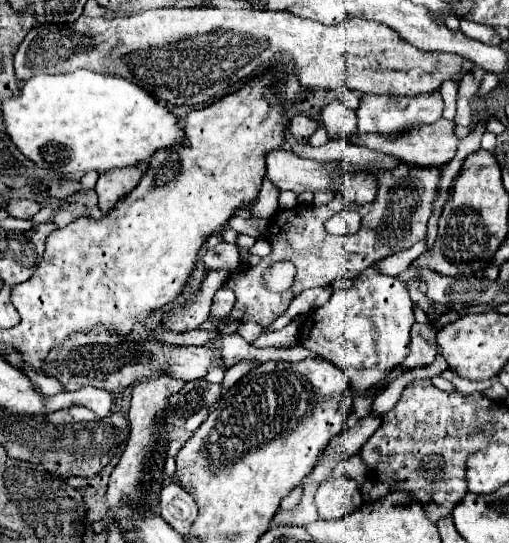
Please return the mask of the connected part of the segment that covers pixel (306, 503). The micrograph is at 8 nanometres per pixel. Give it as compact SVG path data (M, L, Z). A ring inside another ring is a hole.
M306 483L302 485L302 499L300 503L290 511L278 511L272 519L272 525L308 525L318 519L318 509L314 507L314 495L316 495L318 483Z

